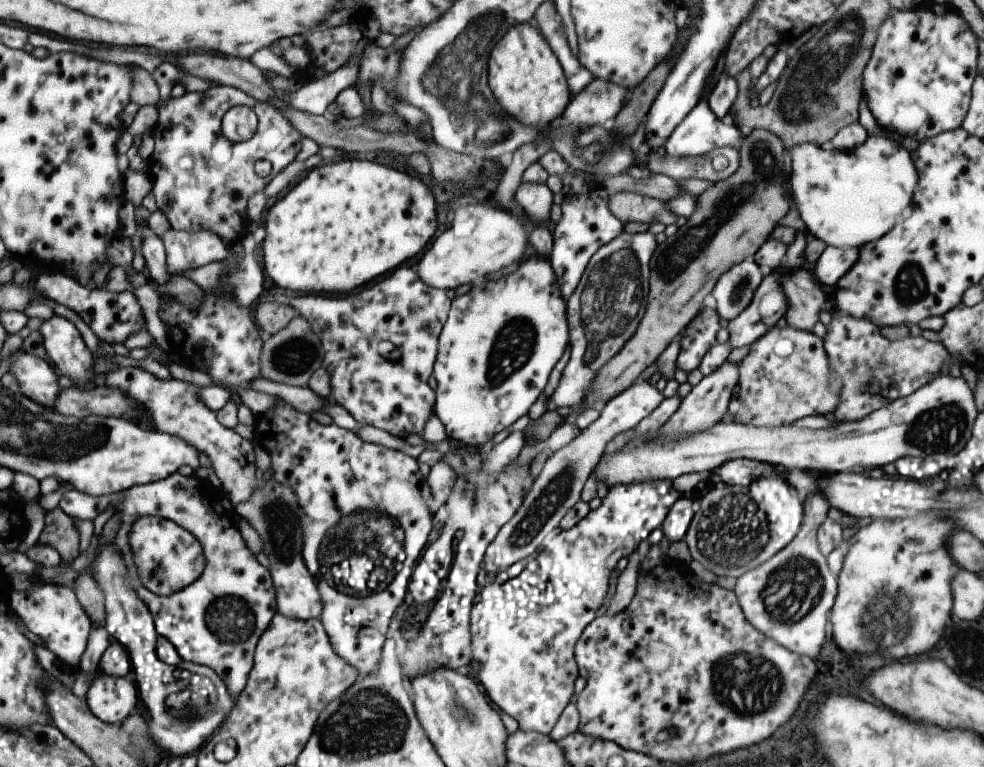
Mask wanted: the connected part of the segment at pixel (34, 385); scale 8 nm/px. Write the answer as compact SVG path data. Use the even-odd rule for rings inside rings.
M23 350L8 358L8 372L15 377L20 394L37 405L51 408L59 392L53 366Z

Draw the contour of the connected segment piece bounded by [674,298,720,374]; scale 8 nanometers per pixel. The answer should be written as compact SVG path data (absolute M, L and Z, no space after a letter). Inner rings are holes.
M711 298L704 309L681 330L681 349L674 363L676 369L687 374L698 368L705 352L717 343L715 333L720 328L718 319L715 300Z

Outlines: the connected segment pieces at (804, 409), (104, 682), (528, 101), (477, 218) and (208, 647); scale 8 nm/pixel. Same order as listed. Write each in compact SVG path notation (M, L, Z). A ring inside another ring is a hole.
M772 325L766 332L755 340L748 352L737 362L738 382L735 398L739 401L741 411L735 416L743 422L749 422L753 427L781 427L789 425L804 416L827 414L836 404L834 396L834 373L828 364L822 339L811 332L804 332L792 327Z
M97 672L88 682L84 702L98 720L121 726L133 715L137 699L136 686L130 676L113 677Z
M527 23L512 25L492 47L486 65L493 99L511 118L537 128L557 120L571 101L566 81L551 48L540 31Z
M477 203L456 206L453 211L451 226L435 238L429 250L416 264L416 274L427 286L447 291L469 282L477 284L487 274L497 272L500 268L505 268L513 262L517 263L517 260L519 262L523 258L528 234L523 224L511 215L508 209Z
M174 473L165 479L133 486L123 493L121 506L116 509L121 524L113 544L121 555L124 568L122 572L128 577L135 593L141 598L151 614L155 635L163 636L176 649L177 655L184 664L189 662L195 665L204 665L213 670L225 684L225 688L229 690L228 694L233 702L245 687L252 668L257 640L276 614L276 595L269 572L261 564L258 564L254 555L245 546L240 532L233 524L234 512L225 502L227 495L221 487L212 486L207 479L198 478L194 474L181 476L181 474ZM141 516L172 521L177 527L189 532L200 545L204 557L204 568L201 575L187 588L167 597L159 597L154 596L141 585L133 560L131 560L131 550L127 542L133 522Z

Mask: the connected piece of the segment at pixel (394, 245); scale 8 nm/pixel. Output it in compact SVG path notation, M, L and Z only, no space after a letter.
M341 160L306 170L295 186L267 210L265 238L260 243L264 276L276 287L295 294L345 294L421 252L436 229L432 194L419 180L372 161Z

